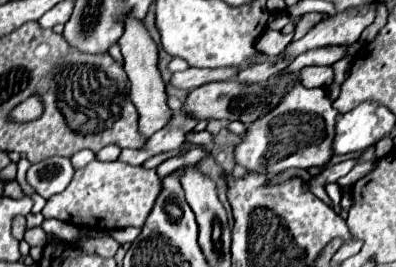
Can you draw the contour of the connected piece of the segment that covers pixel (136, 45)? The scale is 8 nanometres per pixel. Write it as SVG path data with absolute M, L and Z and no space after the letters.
M138 19L126 21L126 31L124 31L122 39L118 41L118 45L122 49L124 69L126 69L128 79L130 79L130 99L132 99L132 103L138 109L138 115L140 115L138 131L140 131L142 137L150 137L156 131L164 129L174 115L174 111L168 107L166 85L164 85L160 71L158 71L158 47L152 41L152 37L148 35L142 21L138 21Z

